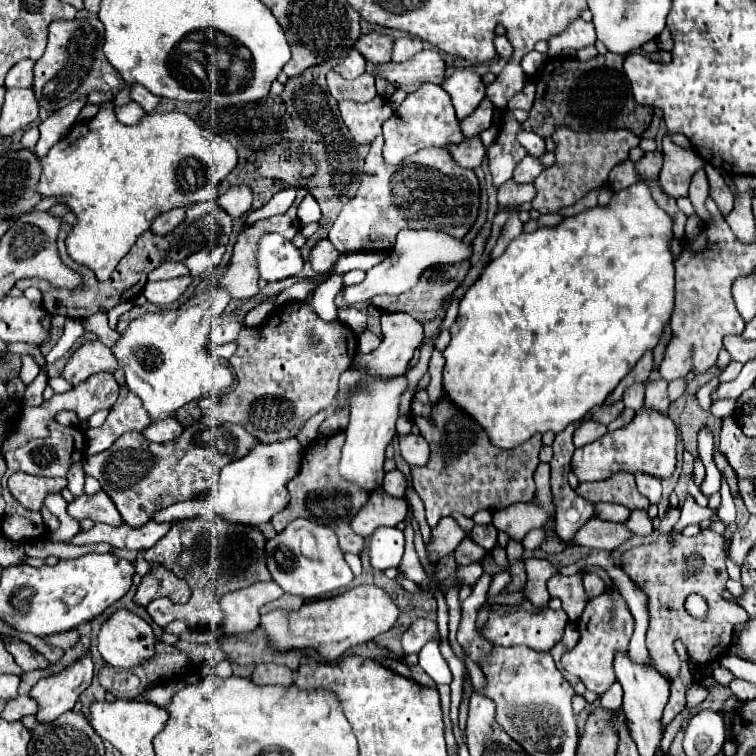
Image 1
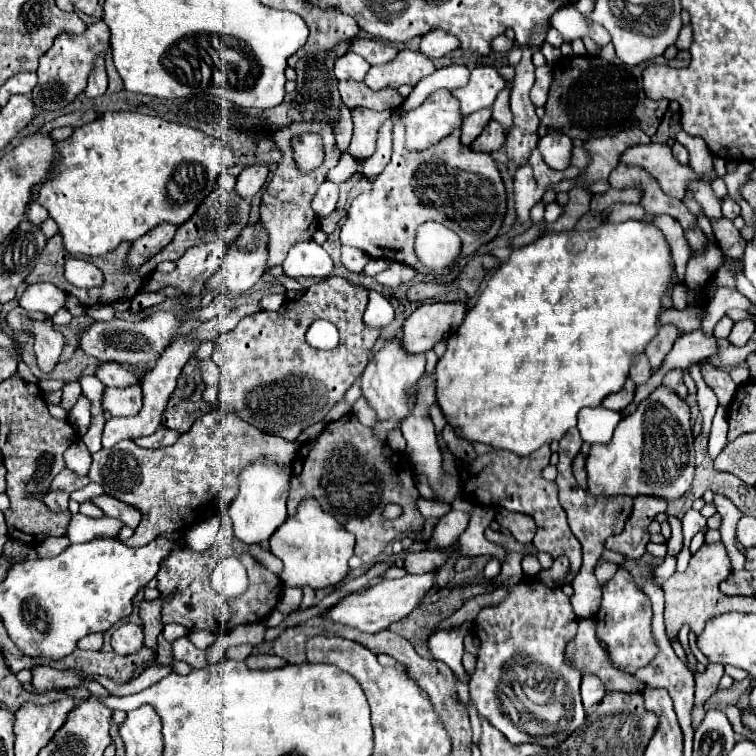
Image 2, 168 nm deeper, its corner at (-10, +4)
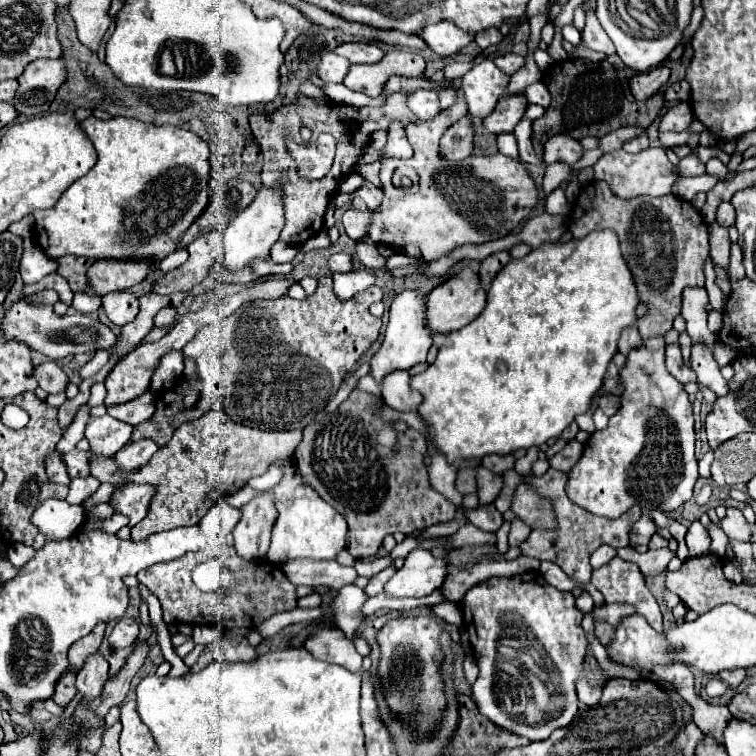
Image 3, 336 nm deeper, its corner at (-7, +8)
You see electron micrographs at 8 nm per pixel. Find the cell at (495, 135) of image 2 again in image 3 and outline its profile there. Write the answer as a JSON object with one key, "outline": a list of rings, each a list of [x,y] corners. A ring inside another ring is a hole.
{"outline":[[[509,94],[501,98],[495,110],[483,118],[483,128],[489,130],[491,134],[513,132],[513,128],[517,126],[517,122],[525,112],[525,106],[527,106],[527,100],[523,94]]]}

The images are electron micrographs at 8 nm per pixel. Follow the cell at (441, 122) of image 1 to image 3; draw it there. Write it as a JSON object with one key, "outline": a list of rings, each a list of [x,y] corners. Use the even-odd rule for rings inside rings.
{"outline":[[[415,90],[409,94],[409,110],[421,120],[421,122],[427,122],[427,120],[433,120],[441,108],[439,108],[439,96],[435,90]]]}

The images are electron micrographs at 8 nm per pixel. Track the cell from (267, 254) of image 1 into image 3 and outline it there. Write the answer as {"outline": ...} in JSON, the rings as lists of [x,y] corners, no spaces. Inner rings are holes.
{"outline":[[[333,254],[327,258],[327,266],[331,272],[351,272],[351,256],[349,254]]]}

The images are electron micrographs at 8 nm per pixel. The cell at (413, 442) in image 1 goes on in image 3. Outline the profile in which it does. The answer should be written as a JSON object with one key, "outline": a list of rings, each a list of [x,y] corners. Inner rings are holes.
{"outline":[[[403,370],[389,374],[381,386],[383,402],[399,412],[415,412],[421,406],[423,396],[411,388],[409,380],[411,380],[409,372],[403,372]]]}

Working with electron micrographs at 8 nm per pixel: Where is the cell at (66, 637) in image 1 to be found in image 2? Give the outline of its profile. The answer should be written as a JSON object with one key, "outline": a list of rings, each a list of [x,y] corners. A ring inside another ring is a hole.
{"outline":[[[102,634],[84,636],[84,638],[78,642],[78,648],[82,648],[82,650],[100,650],[100,648],[102,648]]]}

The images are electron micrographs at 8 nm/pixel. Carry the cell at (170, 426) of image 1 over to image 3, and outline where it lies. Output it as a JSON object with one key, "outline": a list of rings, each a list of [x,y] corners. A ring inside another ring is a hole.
{"outline":[[[141,438],[141,442],[127,442],[117,454],[115,460],[119,464],[121,470],[131,472],[141,468],[143,464],[149,462],[149,458],[157,452],[157,442],[153,442],[151,438]]]}

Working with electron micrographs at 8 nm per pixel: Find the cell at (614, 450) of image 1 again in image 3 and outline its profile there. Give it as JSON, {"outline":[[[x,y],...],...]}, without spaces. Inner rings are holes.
{"outline":[[[661,336],[643,342],[627,356],[627,364],[621,370],[621,382],[625,386],[621,408],[609,418],[609,426],[605,430],[593,432],[587,440],[581,460],[569,472],[567,496],[587,512],[605,518],[619,518],[633,504],[647,510],[673,512],[691,498],[693,484],[699,474],[695,458],[693,410],[683,384],[679,384],[665,368],[665,342]]]}

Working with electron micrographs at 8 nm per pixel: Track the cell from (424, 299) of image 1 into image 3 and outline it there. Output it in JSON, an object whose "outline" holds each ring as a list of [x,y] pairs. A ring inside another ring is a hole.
{"outline":[[[497,252],[497,254],[491,254],[491,256],[487,256],[485,260],[481,260],[479,278],[481,278],[481,286],[483,286],[485,292],[489,290],[489,284],[491,284],[491,280],[495,278],[495,274],[497,274],[509,260],[511,260],[509,252]]]}

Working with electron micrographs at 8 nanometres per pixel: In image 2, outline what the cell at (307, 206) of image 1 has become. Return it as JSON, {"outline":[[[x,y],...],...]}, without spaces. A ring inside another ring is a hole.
{"outline":[[[324,182],[316,196],[314,196],[314,202],[312,202],[312,208],[314,212],[318,214],[318,218],[326,218],[328,214],[332,214],[336,210],[336,202],[338,202],[338,196],[340,196],[340,188],[338,184],[334,182]]]}

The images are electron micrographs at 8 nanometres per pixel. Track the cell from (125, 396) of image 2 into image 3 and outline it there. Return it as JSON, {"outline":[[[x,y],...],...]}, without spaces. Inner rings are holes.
{"outline":[[[147,390],[145,394],[141,394],[141,398],[133,398],[133,402],[123,402],[123,406],[109,406],[107,414],[111,414],[117,420],[137,426],[139,422],[153,416],[153,412],[155,412],[153,400],[155,400],[153,392]]]}

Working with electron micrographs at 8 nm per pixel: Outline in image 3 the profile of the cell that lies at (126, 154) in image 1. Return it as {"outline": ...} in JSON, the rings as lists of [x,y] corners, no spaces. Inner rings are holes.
{"outline":[[[85,118],[81,130],[97,150],[95,166],[73,182],[49,210],[37,210],[35,240],[49,258],[77,254],[87,258],[155,258],[157,262],[177,248],[181,234],[207,206],[211,152],[209,144],[193,132],[177,126],[143,124],[129,118]]]}

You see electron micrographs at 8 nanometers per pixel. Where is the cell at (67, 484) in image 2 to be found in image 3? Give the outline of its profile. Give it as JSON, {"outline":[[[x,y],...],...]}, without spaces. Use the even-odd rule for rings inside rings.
{"outline":[[[73,450],[69,454],[63,454],[61,456],[63,462],[67,464],[67,470],[69,470],[69,476],[71,478],[85,478],[89,476],[89,452],[81,452],[81,450]]]}

